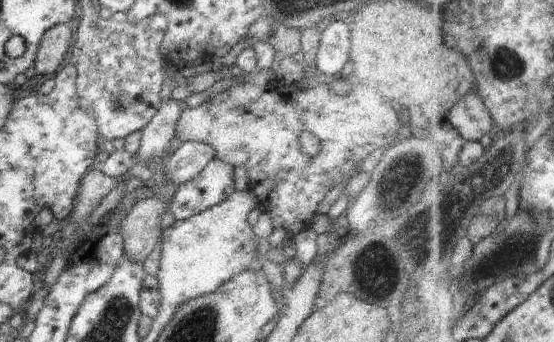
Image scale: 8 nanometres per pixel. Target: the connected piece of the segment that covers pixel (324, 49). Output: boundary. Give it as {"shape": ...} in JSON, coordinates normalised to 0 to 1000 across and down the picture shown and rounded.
{"shape":[[[614,61],[596,67],[579,94],[579,123],[569,173],[574,213],[610,225],[621,190],[628,184],[628,143],[632,143],[632,85]]]}

